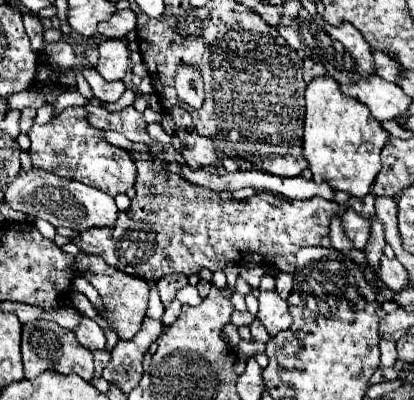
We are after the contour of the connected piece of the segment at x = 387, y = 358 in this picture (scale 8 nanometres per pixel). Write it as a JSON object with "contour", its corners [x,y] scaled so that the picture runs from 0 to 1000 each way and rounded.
{"contour":[[[923,848],[918,878],[923,878],[923,913],[947,918],[957,908],[957,858],[942,848]]]}

